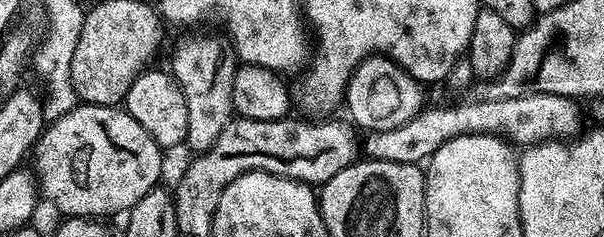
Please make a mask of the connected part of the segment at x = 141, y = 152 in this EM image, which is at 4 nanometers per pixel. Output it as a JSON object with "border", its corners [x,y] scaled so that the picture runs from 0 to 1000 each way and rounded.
{"border":[[[129,435],[109,481],[84,506],[63,574],[53,633],[55,662],[53,730],[68,827],[75,844],[78,831],[109,916],[171,924],[180,899],[207,903],[265,764],[268,629],[207,456],[187,443]]]}

